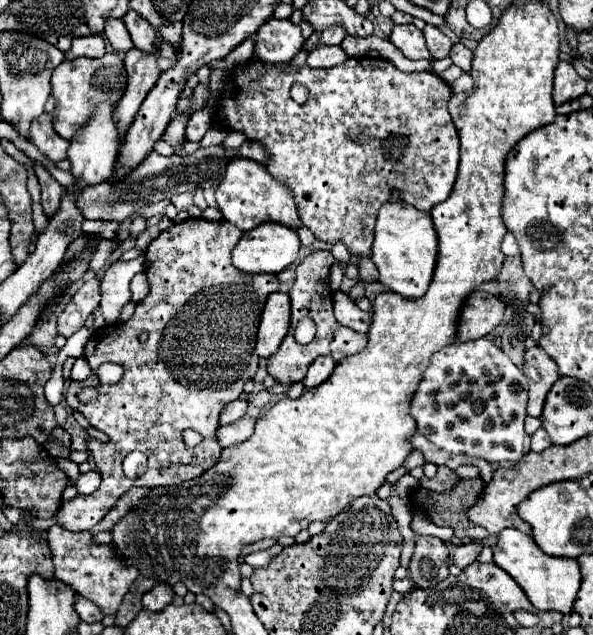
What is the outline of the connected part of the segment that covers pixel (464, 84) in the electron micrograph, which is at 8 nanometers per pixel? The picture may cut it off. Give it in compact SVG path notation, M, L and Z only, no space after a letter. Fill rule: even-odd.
M463 73L453 85L451 85L451 89L455 91L455 93L461 93L461 91L471 91L473 89L473 79L471 79L471 75L469 73Z

